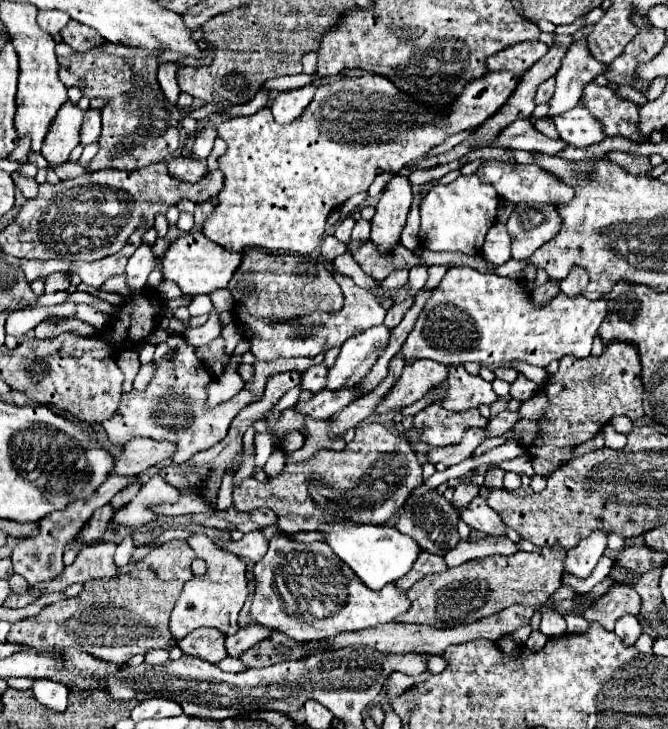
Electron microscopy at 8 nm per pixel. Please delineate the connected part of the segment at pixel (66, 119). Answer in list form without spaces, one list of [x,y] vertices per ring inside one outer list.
[[[71,101],[63,103],[63,107],[55,115],[43,139],[41,155],[49,161],[49,165],[59,165],[69,161],[71,151],[79,145],[79,129],[81,129],[83,115],[85,111],[79,109],[79,105]]]

